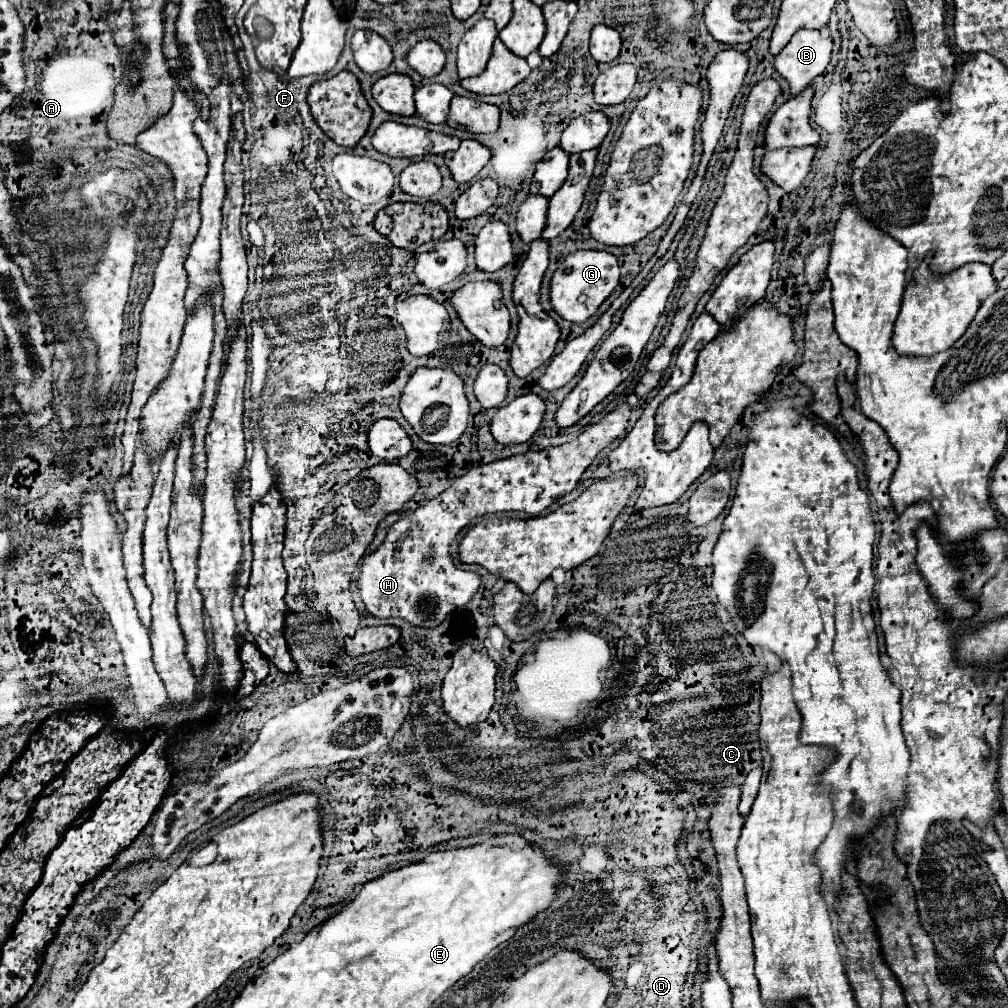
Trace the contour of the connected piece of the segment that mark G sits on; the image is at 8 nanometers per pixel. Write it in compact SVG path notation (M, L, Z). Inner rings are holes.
M578 250L574 254L568 254L566 260L558 266L558 270L552 276L550 282L550 298L554 310L570 322L584 322L588 320L598 306L612 294L612 290L620 282L620 266L618 260L604 250ZM580 296L586 296L582 302Z

